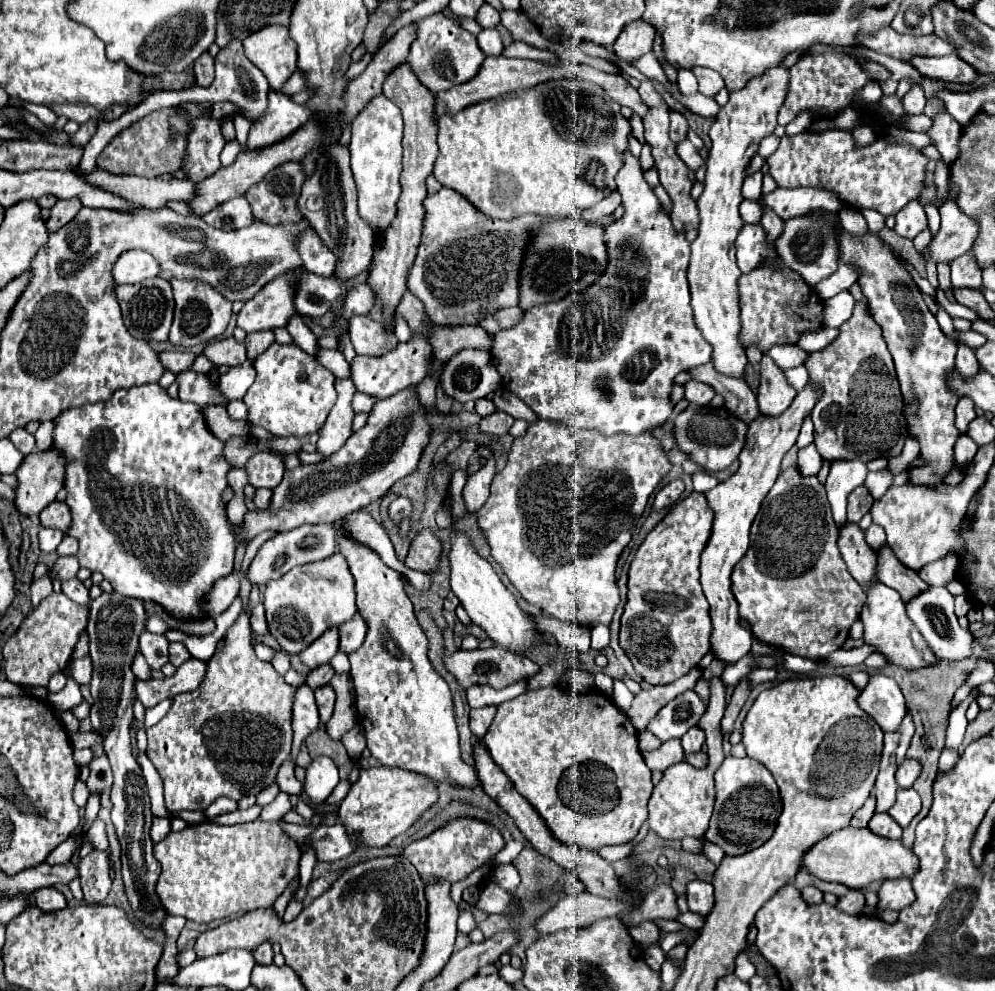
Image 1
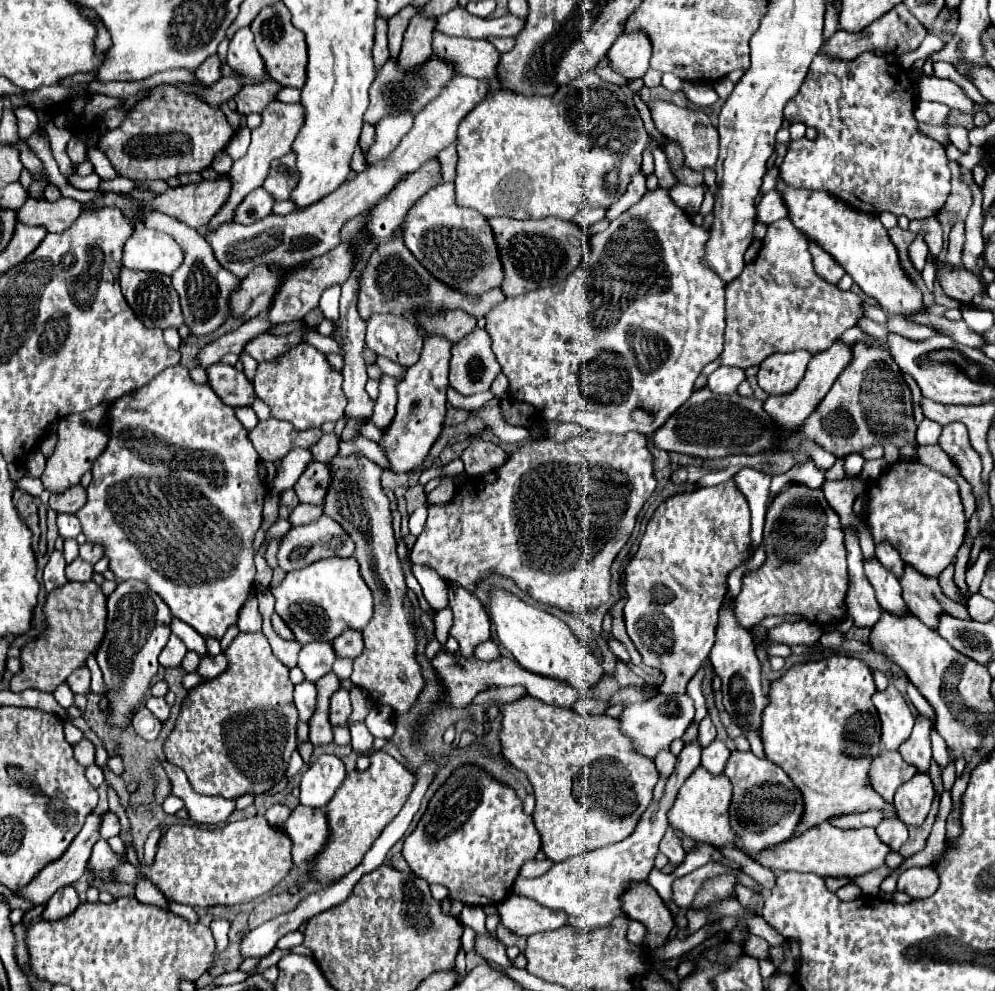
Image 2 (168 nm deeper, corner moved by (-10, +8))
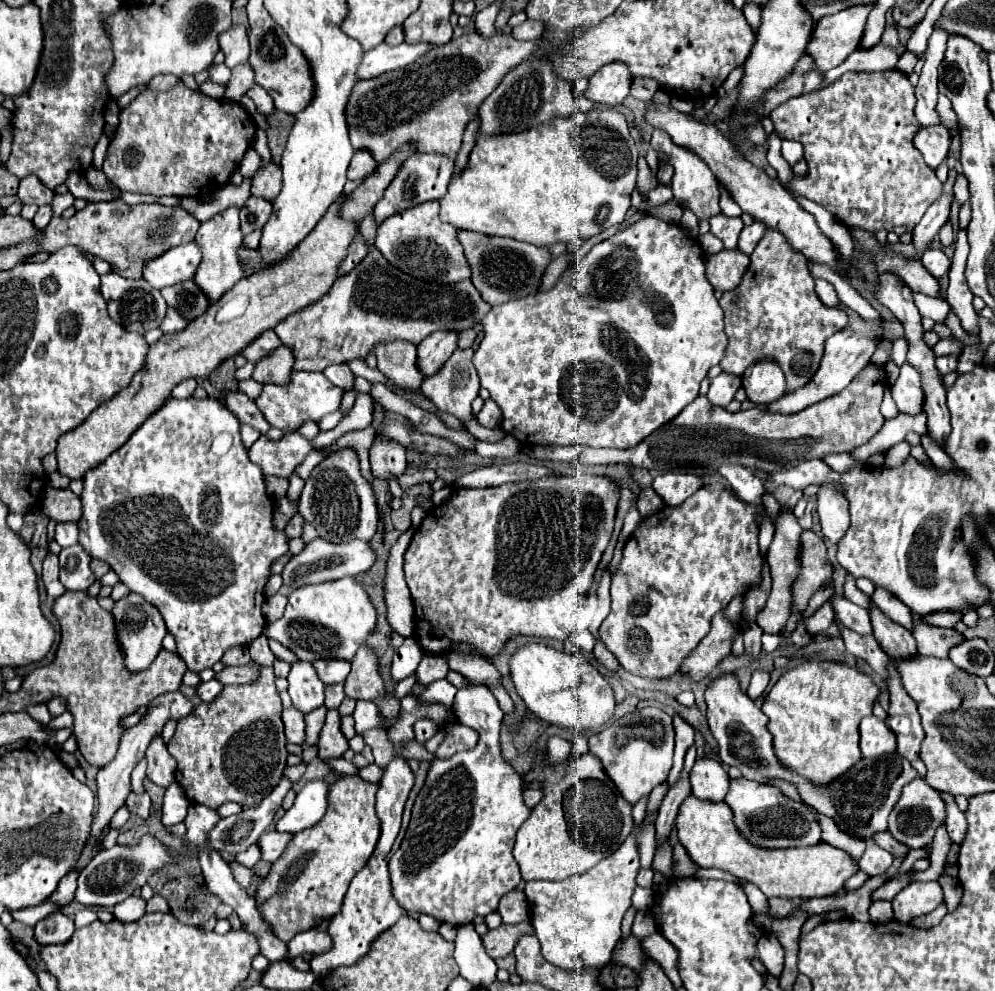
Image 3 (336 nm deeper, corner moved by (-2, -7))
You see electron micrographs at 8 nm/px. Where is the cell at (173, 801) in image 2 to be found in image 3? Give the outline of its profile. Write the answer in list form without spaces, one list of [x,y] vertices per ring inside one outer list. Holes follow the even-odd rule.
[[[174,782],[166,788],[164,792],[164,802],[162,802],[162,824],[164,826],[172,826],[178,824],[186,818],[186,808],[188,808],[188,800],[184,796],[184,790]]]

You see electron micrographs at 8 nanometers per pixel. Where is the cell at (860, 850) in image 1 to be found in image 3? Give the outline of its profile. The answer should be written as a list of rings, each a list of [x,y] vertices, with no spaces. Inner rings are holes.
[[[688,796],[676,816],[676,830],[688,856],[702,868],[720,868],[736,878],[750,880],[768,898],[820,898],[832,896],[842,890],[844,882],[852,878],[860,868],[852,856],[826,842],[806,848],[782,848],[766,850],[748,844],[732,824],[732,810],[726,802],[708,802],[696,796]]]

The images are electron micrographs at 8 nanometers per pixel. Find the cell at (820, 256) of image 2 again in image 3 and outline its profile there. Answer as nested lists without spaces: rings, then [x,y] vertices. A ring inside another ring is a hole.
[[[816,278],[816,294],[820,296],[820,300],[824,300],[824,304],[838,306],[840,303],[836,290],[834,290],[834,286],[832,286],[828,280]]]

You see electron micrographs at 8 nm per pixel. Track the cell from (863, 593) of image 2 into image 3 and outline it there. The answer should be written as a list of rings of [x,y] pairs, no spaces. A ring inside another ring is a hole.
[[[832,594],[830,602],[832,602],[832,608],[834,608],[836,618],[848,630],[858,632],[858,634],[872,634],[872,624],[870,624],[870,616],[868,616],[868,610],[866,608],[860,608],[860,606],[852,604],[842,594]]]

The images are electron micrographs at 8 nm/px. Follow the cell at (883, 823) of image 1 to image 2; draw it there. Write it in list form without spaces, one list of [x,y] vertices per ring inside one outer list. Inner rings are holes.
[[[884,819],[878,827],[876,827],[876,835],[880,837],[880,841],[884,841],[884,845],[888,845],[892,851],[898,851],[906,839],[908,839],[908,829],[900,819]]]

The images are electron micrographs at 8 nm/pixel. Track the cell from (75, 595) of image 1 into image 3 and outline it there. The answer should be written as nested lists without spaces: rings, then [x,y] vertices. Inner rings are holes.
[[[74,544],[60,552],[60,582],[66,590],[86,590],[96,578],[90,570],[90,556],[80,548],[80,544]]]

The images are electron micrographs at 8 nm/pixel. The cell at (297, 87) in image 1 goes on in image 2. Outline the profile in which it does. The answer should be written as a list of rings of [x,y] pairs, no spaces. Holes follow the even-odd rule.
[[[266,81],[260,85],[244,85],[236,95],[236,105],[242,115],[262,113],[262,109],[274,99],[274,93],[280,89],[276,81]]]

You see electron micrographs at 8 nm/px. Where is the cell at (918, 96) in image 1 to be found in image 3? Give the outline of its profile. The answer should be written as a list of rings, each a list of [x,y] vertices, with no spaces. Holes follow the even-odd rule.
[[[936,124],[936,126],[922,126],[914,134],[914,146],[922,152],[926,164],[930,168],[938,168],[942,160],[948,156],[950,148],[950,130]]]

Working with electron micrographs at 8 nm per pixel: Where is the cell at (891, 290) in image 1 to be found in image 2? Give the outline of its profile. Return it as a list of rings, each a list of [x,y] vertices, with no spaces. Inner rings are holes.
[[[780,177],[776,179],[776,191],[782,193],[788,205],[788,219],[796,225],[796,229],[800,229],[810,241],[826,249],[826,253],[830,253],[834,261],[844,267],[854,283],[866,295],[874,297],[888,315],[898,315],[906,319],[910,313],[922,309],[922,295],[904,275],[898,263],[896,247],[888,239],[888,233],[878,217],[856,211],[824,191],[792,189],[790,185],[784,185]]]

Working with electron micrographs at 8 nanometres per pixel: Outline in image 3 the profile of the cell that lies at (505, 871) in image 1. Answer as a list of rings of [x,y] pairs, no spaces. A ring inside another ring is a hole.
[[[658,808],[650,812],[644,822],[636,824],[632,836],[620,844],[612,856],[600,860],[594,868],[584,874],[570,876],[560,882],[528,882],[526,898],[532,910],[532,922],[536,928],[536,938],[542,946],[542,956],[566,970],[582,966],[606,966],[612,960],[612,950],[620,940],[620,924],[630,908],[630,898],[636,888],[636,876],[640,872],[640,850],[638,836],[648,824],[658,818]]]

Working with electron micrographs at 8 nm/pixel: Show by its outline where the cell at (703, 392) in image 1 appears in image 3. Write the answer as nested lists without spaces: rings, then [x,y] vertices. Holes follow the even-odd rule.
[[[722,372],[720,376],[716,376],[712,382],[710,382],[710,390],[706,394],[706,398],[716,404],[716,406],[722,406],[726,408],[732,400],[734,400],[734,394],[736,390],[742,386],[742,382],[736,378],[736,376],[730,376],[726,372]]]

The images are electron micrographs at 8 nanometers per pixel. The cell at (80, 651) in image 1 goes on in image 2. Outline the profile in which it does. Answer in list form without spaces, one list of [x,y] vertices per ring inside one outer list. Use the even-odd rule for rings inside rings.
[[[90,655],[86,661],[86,665],[91,672],[91,684],[89,691],[103,696],[106,693],[105,683],[102,677],[102,671],[96,661],[95,655]]]

